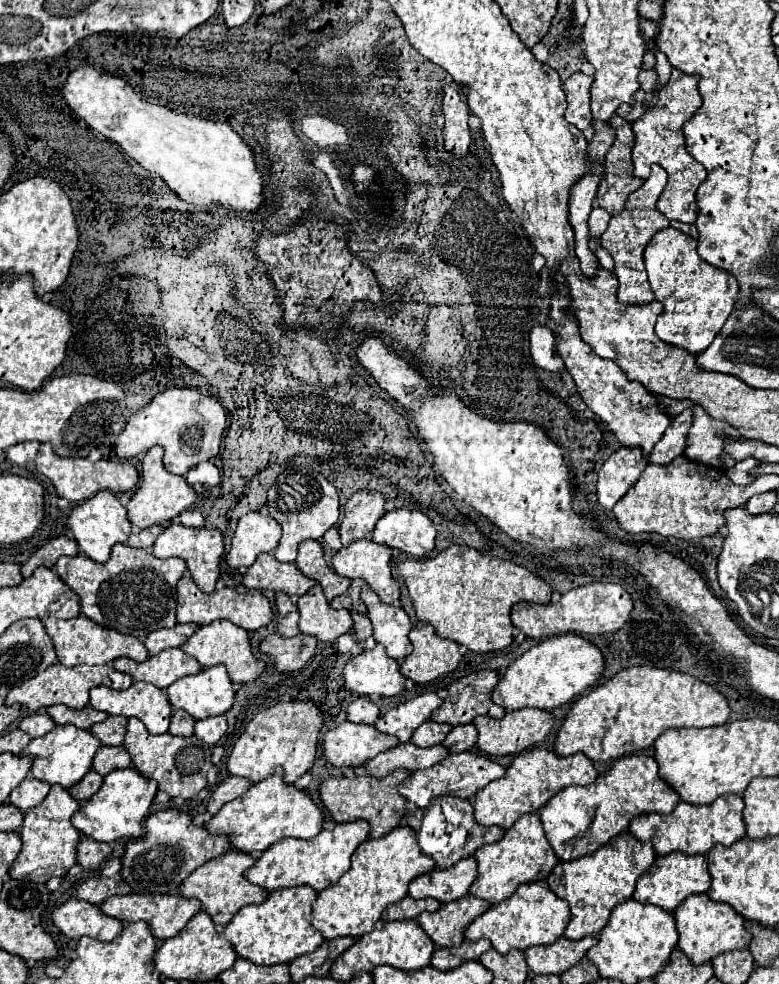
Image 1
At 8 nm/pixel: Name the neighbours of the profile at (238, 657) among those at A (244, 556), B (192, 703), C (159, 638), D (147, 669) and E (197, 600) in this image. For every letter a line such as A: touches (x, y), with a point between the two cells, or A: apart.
A: apart
B: touches (224, 668)
C: touches (189, 636)
D: touches (191, 656)
E: touches (229, 621)

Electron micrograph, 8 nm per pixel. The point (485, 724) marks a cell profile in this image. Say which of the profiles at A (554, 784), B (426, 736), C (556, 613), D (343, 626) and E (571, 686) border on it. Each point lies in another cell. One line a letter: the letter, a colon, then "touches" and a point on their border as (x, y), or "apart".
A: touches (524, 749)
B: apart
C: apart
D: apart
E: touches (529, 707)

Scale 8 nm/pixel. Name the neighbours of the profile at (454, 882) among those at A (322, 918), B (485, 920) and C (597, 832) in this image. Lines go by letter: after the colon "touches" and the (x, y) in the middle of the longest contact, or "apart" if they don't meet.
A: touches (417, 876)
B: apart
C: apart

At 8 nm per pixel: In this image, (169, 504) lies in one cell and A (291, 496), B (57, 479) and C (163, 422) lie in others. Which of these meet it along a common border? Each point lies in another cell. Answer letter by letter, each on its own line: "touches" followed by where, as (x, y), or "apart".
A: apart
B: touches (137, 486)
C: touches (162, 459)

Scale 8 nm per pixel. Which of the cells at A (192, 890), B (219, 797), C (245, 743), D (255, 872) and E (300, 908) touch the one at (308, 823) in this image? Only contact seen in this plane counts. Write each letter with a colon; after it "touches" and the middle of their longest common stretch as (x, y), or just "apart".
A: touches (244, 851)
B: touches (233, 799)
C: touches (266, 777)
D: touches (288, 837)
E: apart

